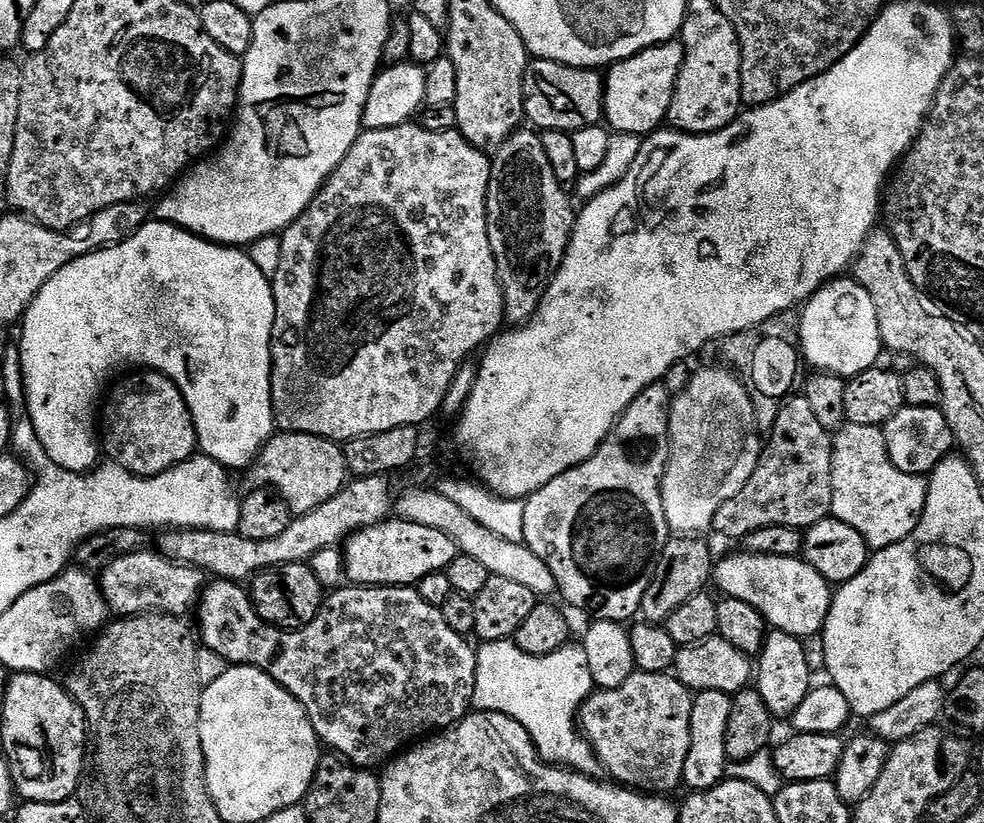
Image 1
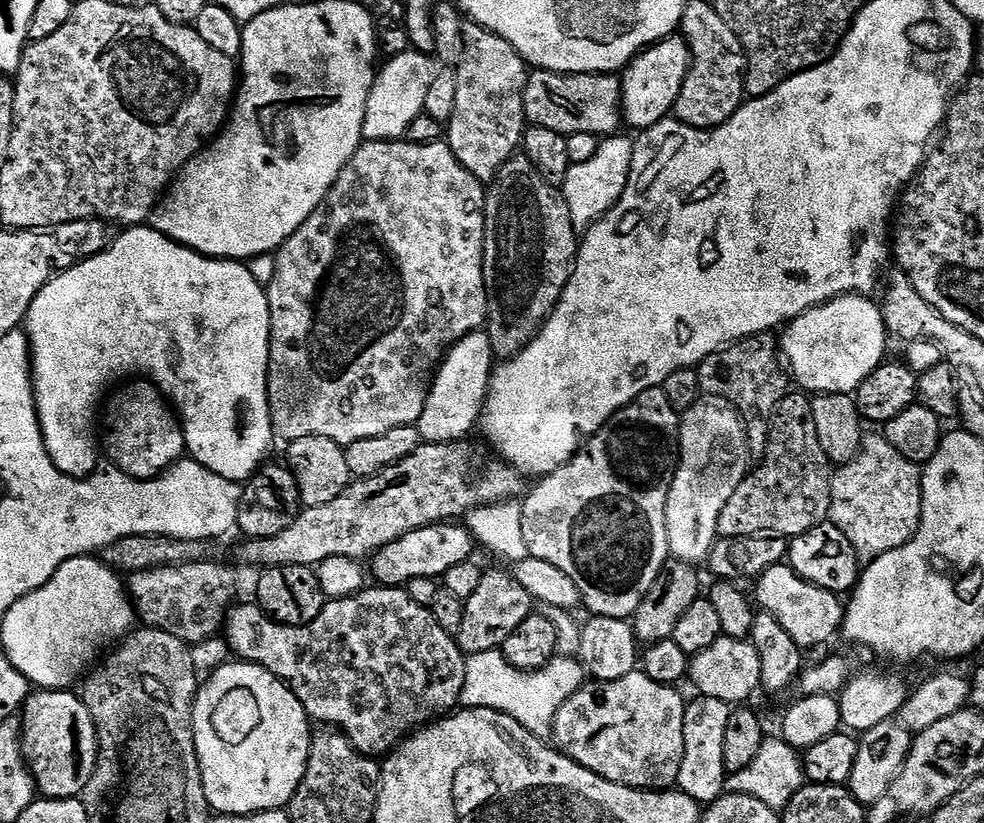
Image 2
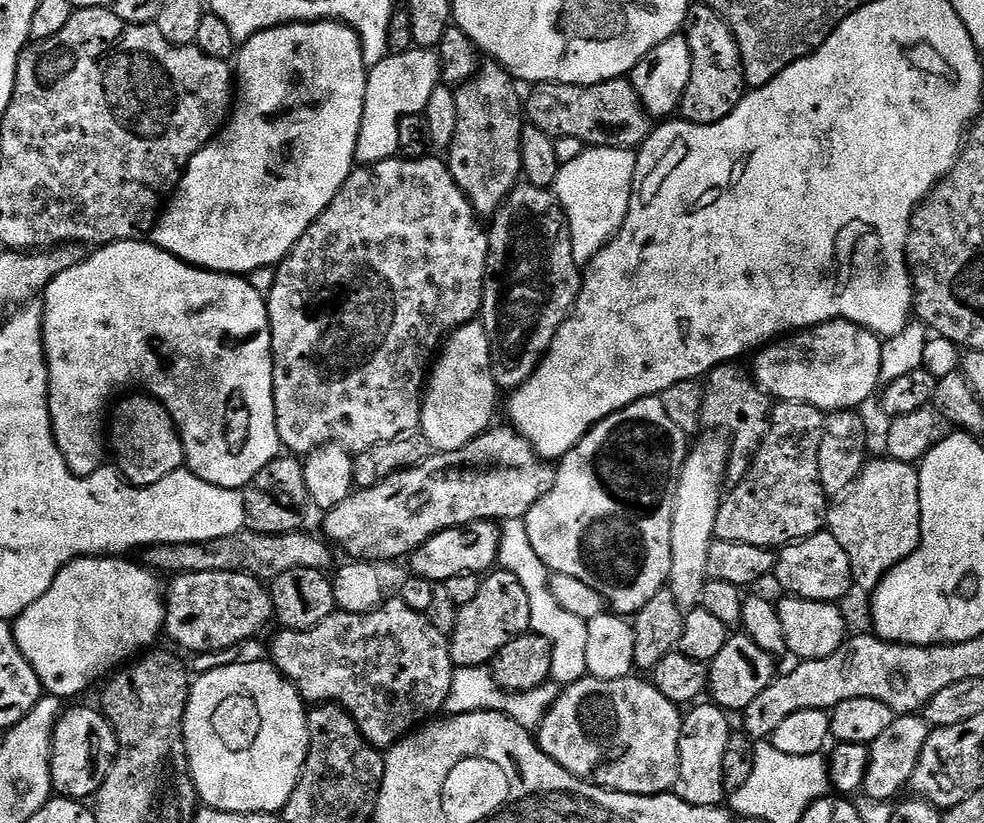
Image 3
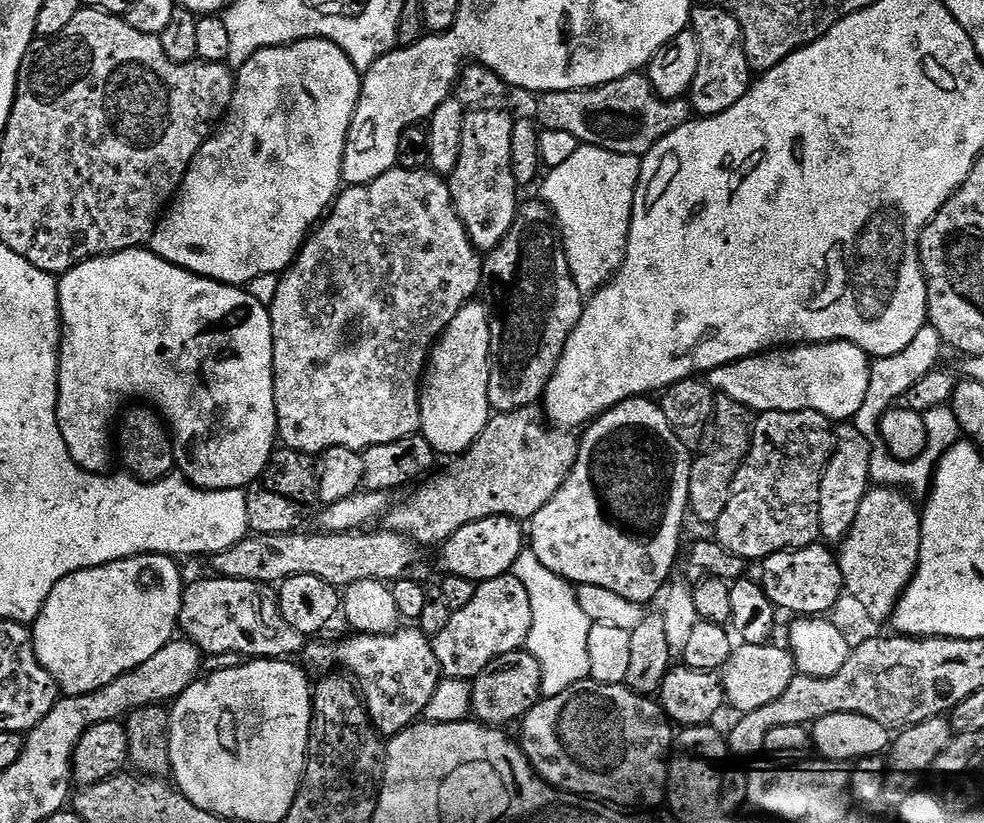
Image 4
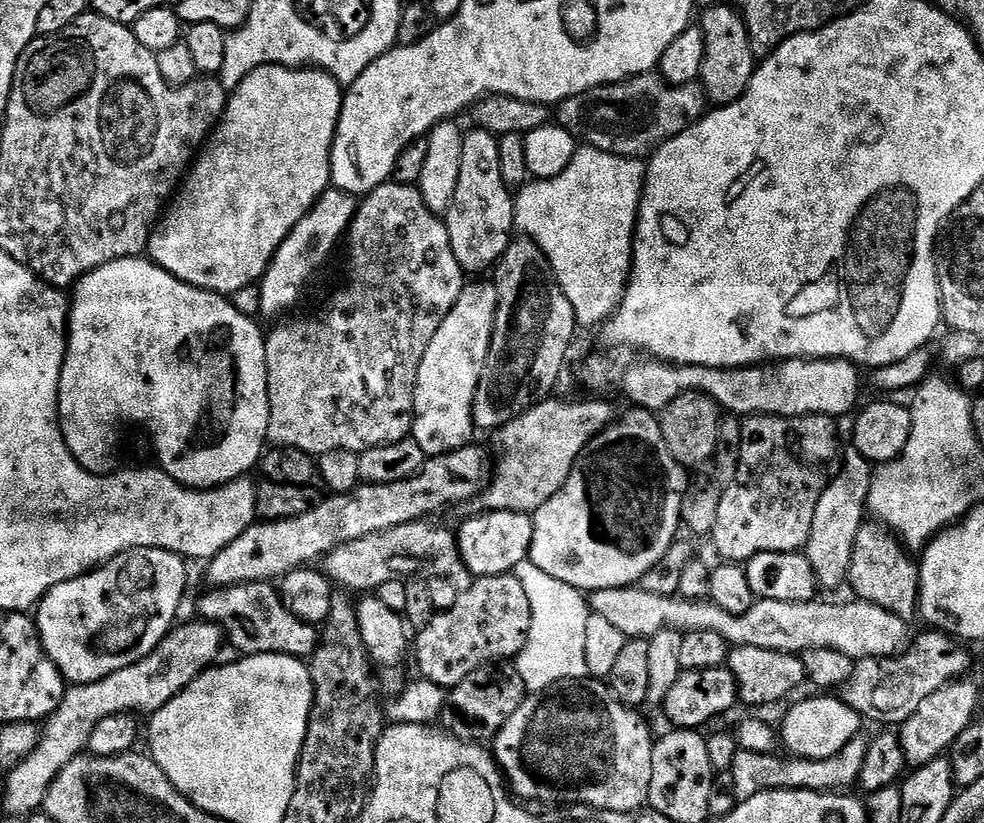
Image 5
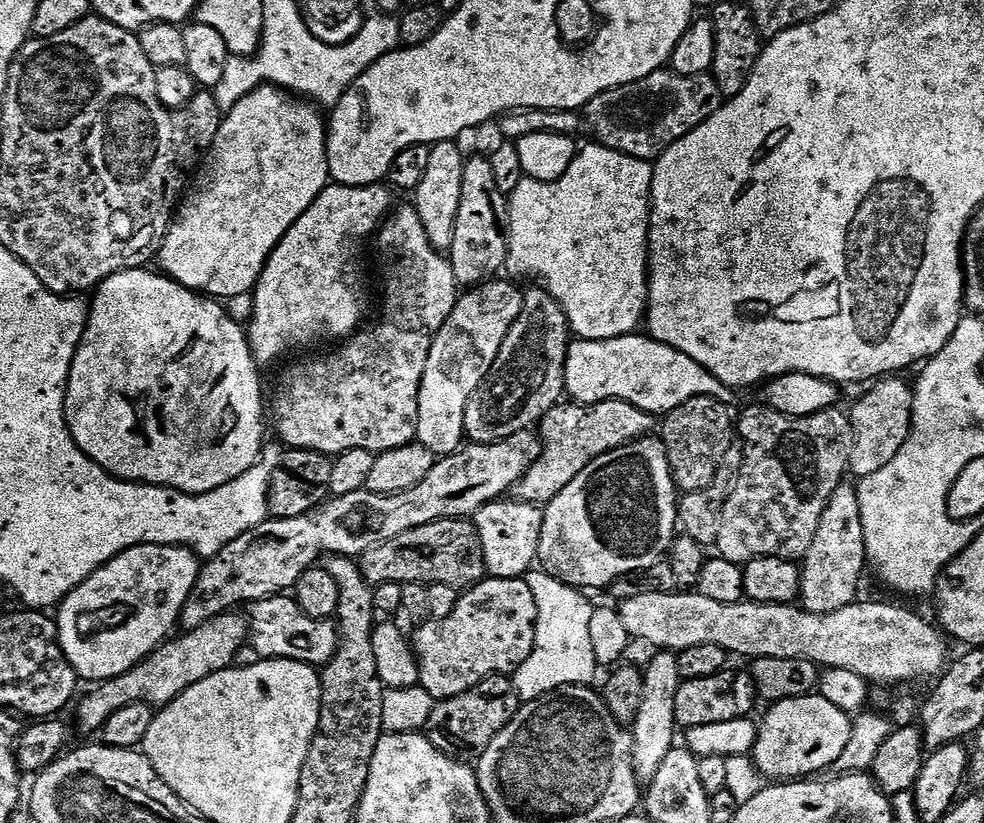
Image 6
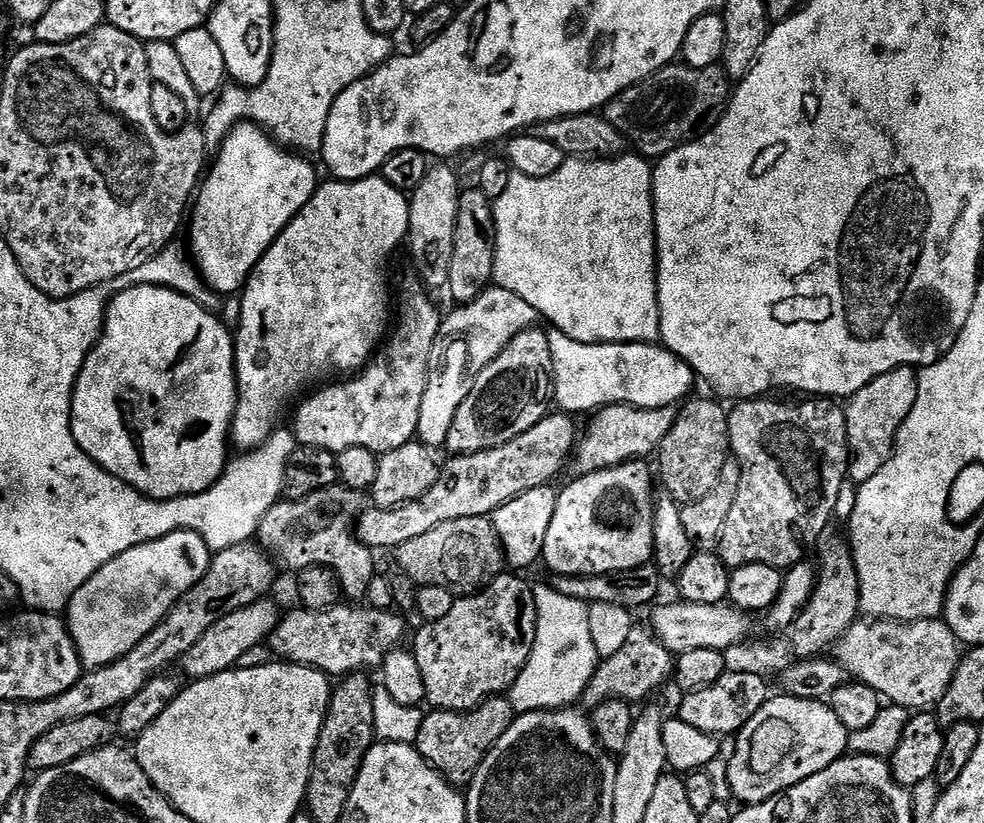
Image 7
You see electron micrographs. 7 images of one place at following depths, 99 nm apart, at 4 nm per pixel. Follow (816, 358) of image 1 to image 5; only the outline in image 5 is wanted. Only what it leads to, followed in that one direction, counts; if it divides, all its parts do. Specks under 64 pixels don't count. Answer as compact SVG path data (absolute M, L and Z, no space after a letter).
M640 358L620 376L624 392L635 407L659 413L678 394L701 392L714 398L725 413L750 416L830 416L841 418L860 396L861 369L850 360L782 360L746 368L707 368L701 364L669 364Z

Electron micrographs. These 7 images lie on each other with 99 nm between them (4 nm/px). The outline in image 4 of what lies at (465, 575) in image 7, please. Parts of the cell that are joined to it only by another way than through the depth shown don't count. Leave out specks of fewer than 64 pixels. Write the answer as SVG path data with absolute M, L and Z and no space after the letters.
M361 530L358 532L287 532L286 534L249 534L234 546L215 553L211 557L212 572L217 576L249 580L269 586L279 585L281 580L294 574L314 574L322 582L330 582L337 590L362 579L395 582L416 564L421 549L415 540L397 532Z

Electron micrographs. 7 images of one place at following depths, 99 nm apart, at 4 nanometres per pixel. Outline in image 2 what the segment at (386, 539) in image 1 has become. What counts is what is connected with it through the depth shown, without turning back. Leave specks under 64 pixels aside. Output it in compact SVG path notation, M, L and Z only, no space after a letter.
M441 522L439 524L431 524L425 528L419 528L414 530L410 534L406 534L400 540L385 546L380 549L371 557L370 563L372 563L372 570L370 566L370 572L377 576L379 583L384 586L404 586L412 579L426 579L428 577L444 578L447 577L448 571L454 566L458 566L462 562L472 560L474 554L472 554L472 547L474 547L474 541L472 539L471 532L467 527L461 526L456 522Z

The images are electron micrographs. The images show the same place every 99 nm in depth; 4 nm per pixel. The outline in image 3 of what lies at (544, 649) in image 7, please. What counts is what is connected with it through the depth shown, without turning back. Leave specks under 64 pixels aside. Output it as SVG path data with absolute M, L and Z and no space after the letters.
M523 519L503 521L500 528L498 564L503 571L514 574L518 582L522 582L522 590L526 590L526 598L530 598L531 631L537 636L546 638L552 647L551 679L560 686L583 680L588 671L586 666L588 625L582 618L570 614L570 610L562 610L562 606L558 606L558 598L554 598L550 587L550 569L544 565L542 558L538 558L534 546L530 546L530 534L526 530Z

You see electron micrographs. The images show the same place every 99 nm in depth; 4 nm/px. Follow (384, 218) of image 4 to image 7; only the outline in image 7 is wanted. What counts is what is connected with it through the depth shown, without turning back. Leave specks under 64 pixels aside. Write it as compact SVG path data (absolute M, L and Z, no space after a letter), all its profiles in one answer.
M411 279L405 282L400 292L400 321L397 324L395 321L390 335L372 359L359 372L339 382L325 383L299 401L301 404L296 412L296 421L291 421L290 427L300 444L324 448L330 454L338 454L350 446L362 446L371 452L383 454L398 450L398 446L406 446L406 442L417 439L418 410L422 410L422 394L426 394L430 350L434 350L434 338L438 338L442 312L436 309L435 302L428 297L431 295L423 283L419 279Z

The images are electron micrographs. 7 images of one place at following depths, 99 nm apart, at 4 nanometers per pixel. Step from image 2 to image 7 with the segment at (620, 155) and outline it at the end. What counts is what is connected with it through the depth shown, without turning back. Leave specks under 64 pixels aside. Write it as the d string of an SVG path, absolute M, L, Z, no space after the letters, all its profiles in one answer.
M625 154L615 160L593 160L591 158L568 158L564 164L546 178L530 178L513 171L502 198L492 205L496 223L496 265L492 279L495 287L505 288L518 298L526 298L534 306L537 317L544 316L551 327L571 340L583 344L651 344L660 340L660 303L656 289L656 223L652 205L653 165L639 154Z

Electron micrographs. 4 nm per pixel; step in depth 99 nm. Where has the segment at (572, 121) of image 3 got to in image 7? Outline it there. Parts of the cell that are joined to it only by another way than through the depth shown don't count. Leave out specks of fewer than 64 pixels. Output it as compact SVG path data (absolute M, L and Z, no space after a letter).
M673 62L667 68L660 68L652 76L630 86L622 94L618 94L606 105L602 115L610 122L610 126L614 126L614 130L618 130L624 135L625 141L631 147L632 144L636 147L633 149L639 155L645 158L659 158L668 152L673 152L693 134L711 130L723 116L724 109L728 107L729 99L730 81L723 67L690 68L683 62Z

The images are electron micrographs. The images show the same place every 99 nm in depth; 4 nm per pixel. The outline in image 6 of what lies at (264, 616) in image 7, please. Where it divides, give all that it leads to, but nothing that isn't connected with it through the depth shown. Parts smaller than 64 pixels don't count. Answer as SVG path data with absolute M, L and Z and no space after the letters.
M235 611L223 612L221 616L210 618L210 622L202 622L194 630L173 635L155 648L145 660L139 660L126 674L116 676L113 680L97 683L96 688L80 704L76 712L76 720L84 732L99 733L100 728L122 706L130 706L134 702L163 706L171 704L190 686L218 674L222 670L233 667L238 650L242 650L250 640L248 621Z

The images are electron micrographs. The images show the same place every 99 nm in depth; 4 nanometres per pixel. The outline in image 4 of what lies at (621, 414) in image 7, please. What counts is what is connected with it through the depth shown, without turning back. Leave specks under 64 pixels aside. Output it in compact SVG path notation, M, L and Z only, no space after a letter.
M539 407L495 413L482 430L482 434L478 434L472 445L449 463L452 465L445 472L437 471L431 478L413 487L401 504L393 503L389 507L386 513L387 531L409 536L420 546L440 546L455 532L462 530L462 526L478 522L482 518L508 516L511 520L531 521L532 516L538 514L538 510L542 510L542 506L546 506L546 502L550 502L554 494L558 494L558 490L572 473L579 449L577 437L571 431L549 423Z

